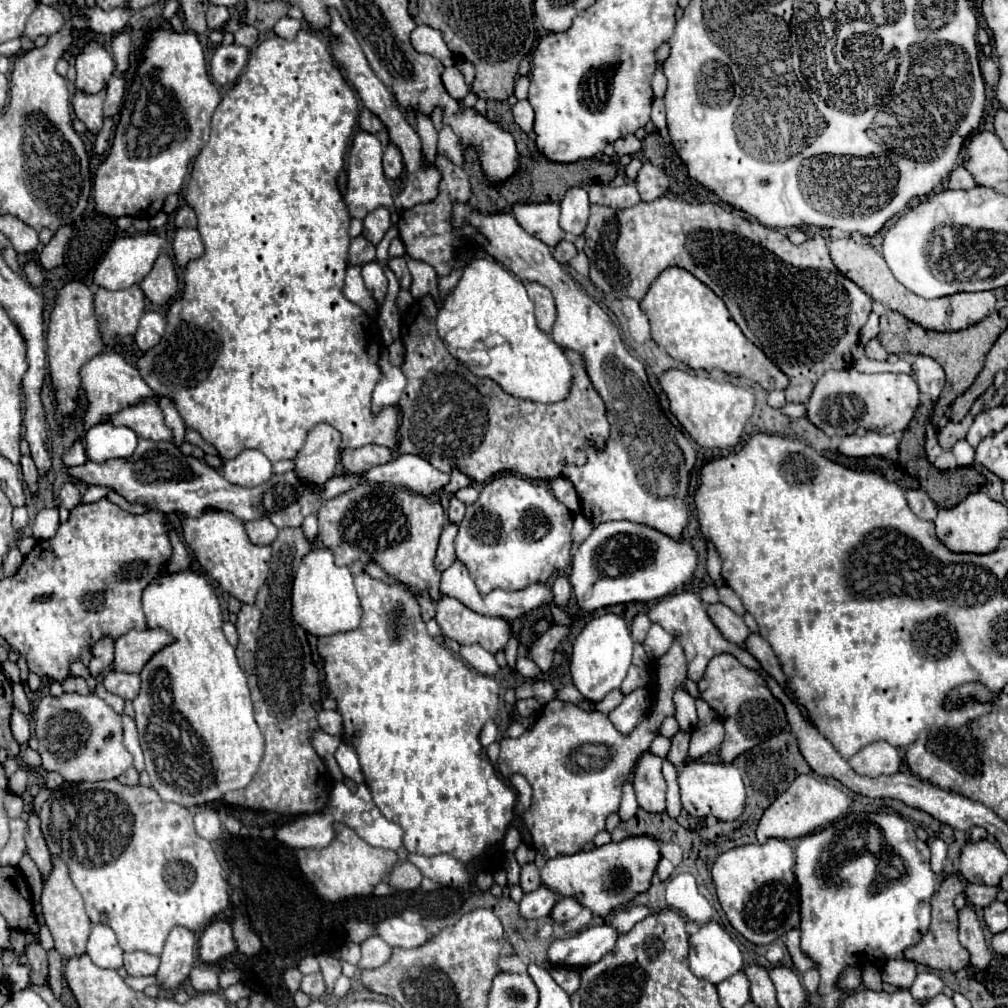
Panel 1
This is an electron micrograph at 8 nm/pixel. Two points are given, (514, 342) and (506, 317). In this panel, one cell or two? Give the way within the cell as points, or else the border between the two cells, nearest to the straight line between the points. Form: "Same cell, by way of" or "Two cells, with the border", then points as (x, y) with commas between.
Same cell, by way of (512, 330)

